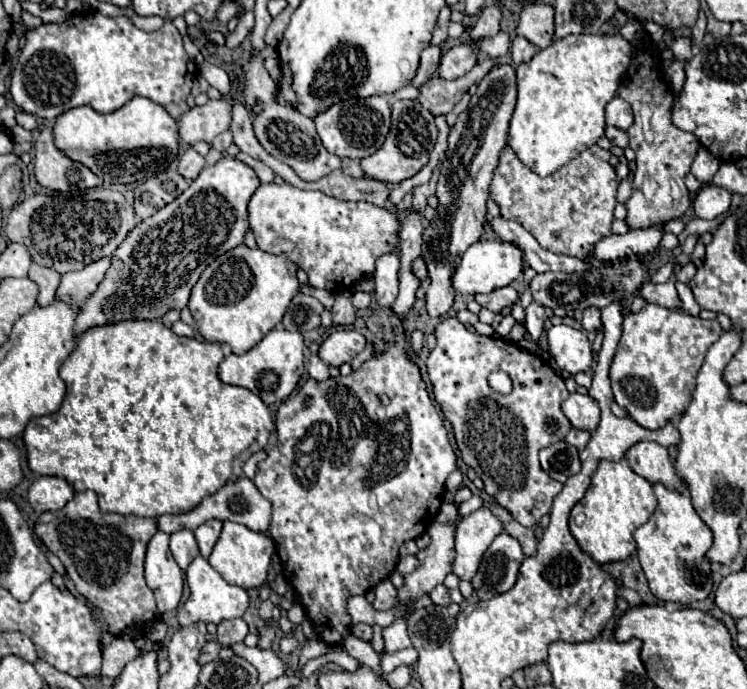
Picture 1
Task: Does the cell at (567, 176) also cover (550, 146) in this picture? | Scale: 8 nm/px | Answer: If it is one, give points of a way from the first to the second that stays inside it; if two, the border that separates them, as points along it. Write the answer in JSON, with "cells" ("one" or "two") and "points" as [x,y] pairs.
{"cells":"two","points":[[533,171],[540,175],[540,177],[547,177],[559,171],[564,165],[570,163],[572,159],[576,159],[582,151],[585,151]]}

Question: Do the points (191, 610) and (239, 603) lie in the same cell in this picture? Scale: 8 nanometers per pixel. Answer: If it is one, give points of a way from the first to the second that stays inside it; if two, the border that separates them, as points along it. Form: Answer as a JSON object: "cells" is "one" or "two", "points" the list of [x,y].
{"cells":"one","points":[[215,598]]}

